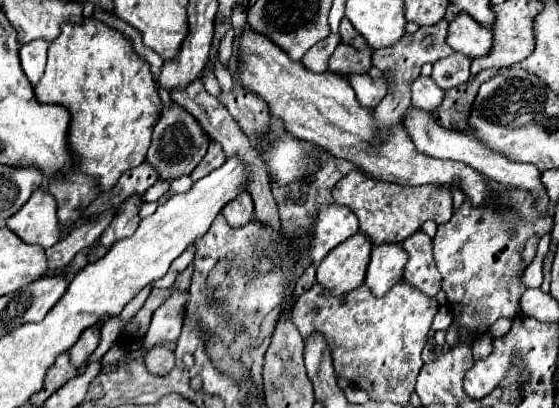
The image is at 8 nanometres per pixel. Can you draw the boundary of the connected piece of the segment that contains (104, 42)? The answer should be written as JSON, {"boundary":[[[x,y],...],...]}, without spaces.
{"boundary":[[[85,17],[81,23],[67,23],[61,35],[49,45],[49,59],[41,81],[35,85],[35,95],[41,103],[59,103],[71,113],[69,147],[77,159],[79,171],[97,177],[99,187],[109,191],[123,171],[137,167],[145,161],[151,145],[151,129],[157,123],[163,103],[151,75],[151,65],[135,53],[131,39],[117,29],[107,27],[93,17]]]}

